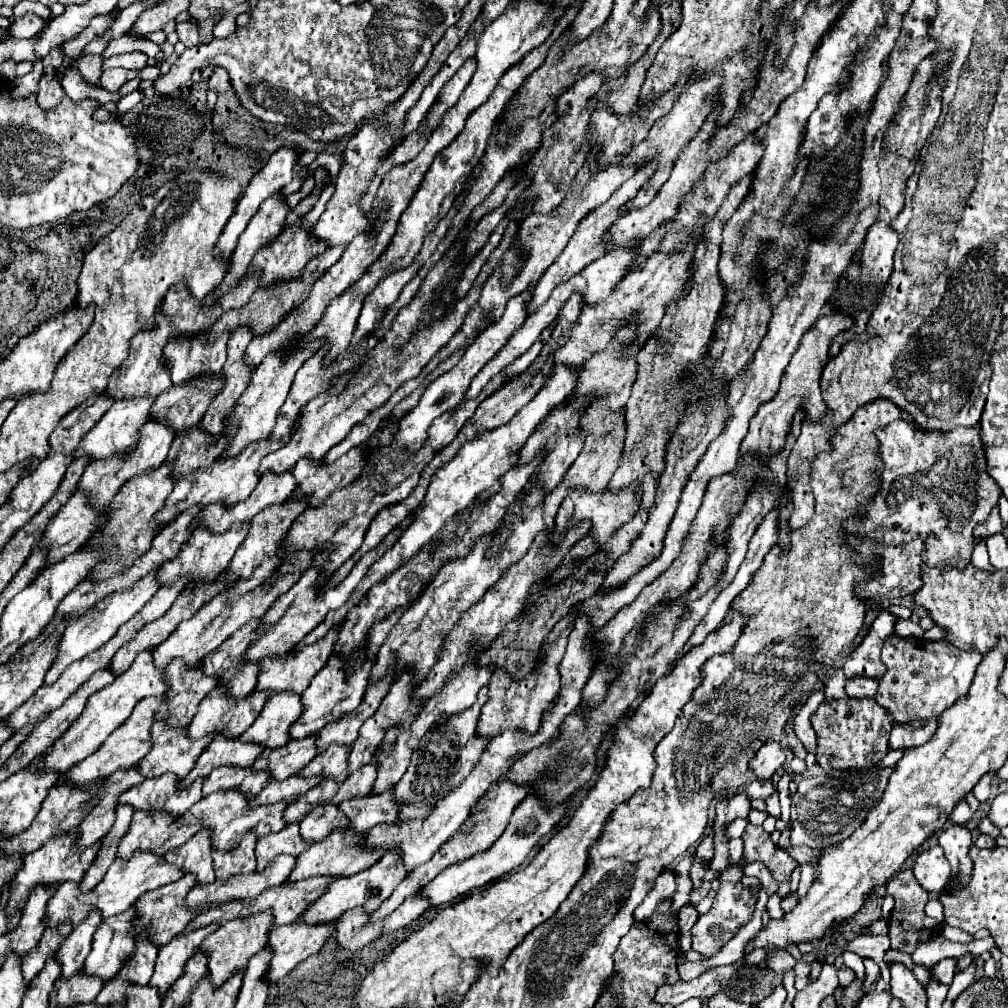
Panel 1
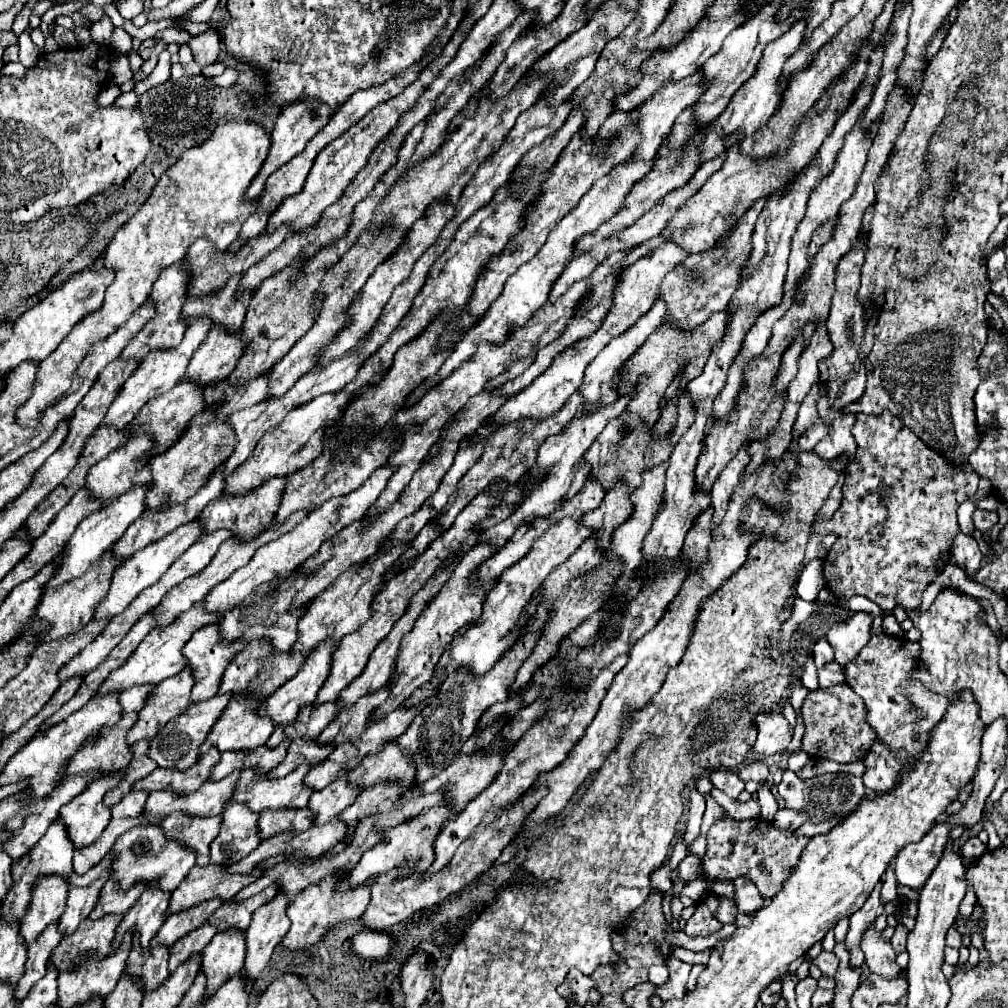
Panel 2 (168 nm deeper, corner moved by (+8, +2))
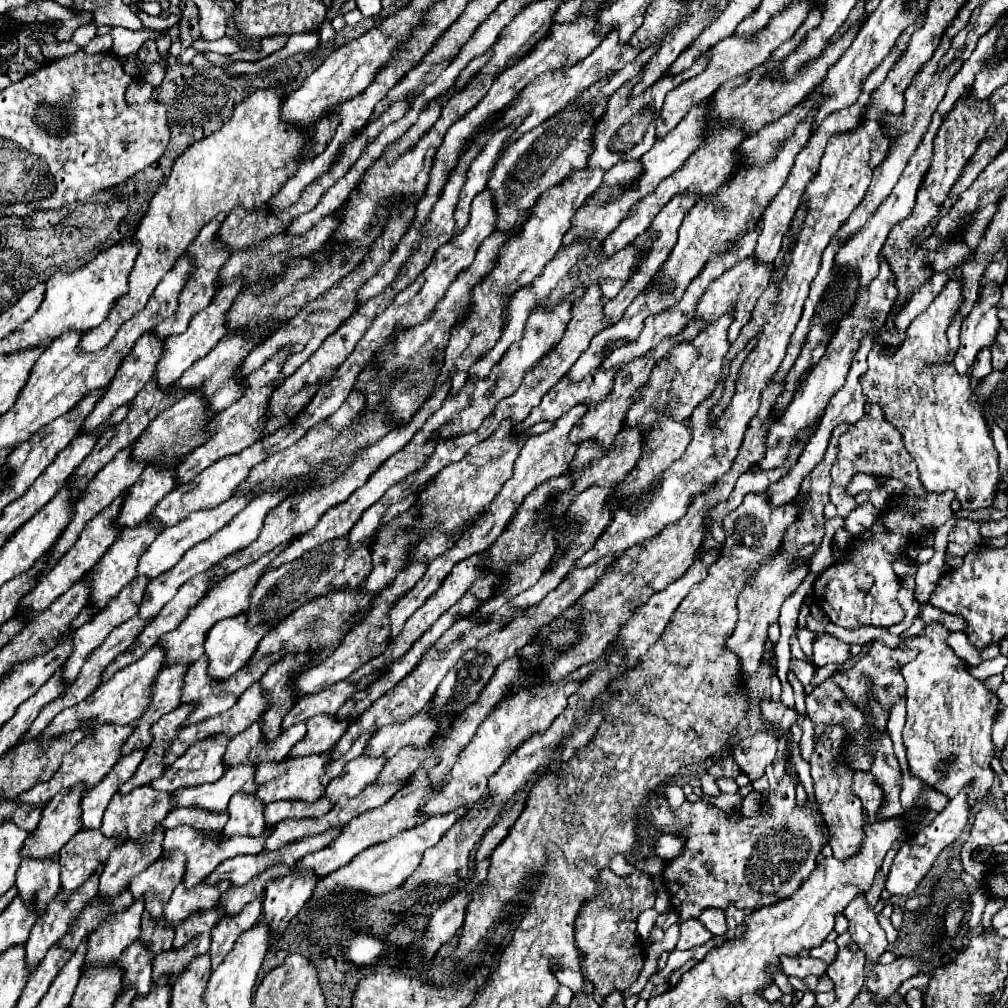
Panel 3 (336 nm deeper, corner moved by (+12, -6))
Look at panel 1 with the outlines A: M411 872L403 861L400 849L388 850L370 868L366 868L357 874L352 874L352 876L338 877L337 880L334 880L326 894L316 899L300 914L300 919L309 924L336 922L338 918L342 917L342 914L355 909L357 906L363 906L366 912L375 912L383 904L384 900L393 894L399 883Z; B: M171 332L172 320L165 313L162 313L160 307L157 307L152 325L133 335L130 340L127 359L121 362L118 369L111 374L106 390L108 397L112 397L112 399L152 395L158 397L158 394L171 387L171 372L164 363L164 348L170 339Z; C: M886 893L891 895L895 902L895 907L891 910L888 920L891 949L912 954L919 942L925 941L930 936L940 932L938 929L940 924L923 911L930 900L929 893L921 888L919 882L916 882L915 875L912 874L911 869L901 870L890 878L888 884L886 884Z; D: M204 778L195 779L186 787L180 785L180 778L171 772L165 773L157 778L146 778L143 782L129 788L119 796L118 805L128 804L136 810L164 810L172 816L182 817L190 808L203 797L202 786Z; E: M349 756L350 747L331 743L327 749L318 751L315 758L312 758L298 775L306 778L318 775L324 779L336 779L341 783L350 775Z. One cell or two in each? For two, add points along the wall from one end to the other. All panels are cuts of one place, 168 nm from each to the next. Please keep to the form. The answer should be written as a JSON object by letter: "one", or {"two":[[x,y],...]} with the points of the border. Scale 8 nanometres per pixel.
{"A":"one","B":"one","C":"one","D":"one","E":"one"}

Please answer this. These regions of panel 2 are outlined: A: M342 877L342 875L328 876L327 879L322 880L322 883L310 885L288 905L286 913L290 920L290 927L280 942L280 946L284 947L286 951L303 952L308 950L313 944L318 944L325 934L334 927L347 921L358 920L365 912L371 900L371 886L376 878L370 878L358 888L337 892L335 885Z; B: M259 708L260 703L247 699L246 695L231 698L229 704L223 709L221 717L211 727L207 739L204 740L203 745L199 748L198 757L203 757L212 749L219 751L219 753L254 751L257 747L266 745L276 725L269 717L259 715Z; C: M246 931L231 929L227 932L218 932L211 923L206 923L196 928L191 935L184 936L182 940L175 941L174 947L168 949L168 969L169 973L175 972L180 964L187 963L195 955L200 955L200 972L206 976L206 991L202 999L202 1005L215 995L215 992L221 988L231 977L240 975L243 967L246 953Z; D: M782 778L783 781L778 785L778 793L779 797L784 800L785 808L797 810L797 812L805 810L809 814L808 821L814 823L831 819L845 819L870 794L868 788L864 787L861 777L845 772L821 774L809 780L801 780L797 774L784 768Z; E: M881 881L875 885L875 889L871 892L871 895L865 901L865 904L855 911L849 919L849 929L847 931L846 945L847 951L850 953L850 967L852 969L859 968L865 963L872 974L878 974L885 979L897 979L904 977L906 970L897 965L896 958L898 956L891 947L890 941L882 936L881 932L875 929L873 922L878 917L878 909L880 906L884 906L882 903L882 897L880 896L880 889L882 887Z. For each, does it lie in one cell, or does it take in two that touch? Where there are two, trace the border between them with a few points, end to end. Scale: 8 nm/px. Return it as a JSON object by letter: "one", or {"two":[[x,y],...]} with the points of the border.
{"A":"one","B":"one","C":{"two":[[217,930],[209,942],[200,954]]},"D":"one","E":{"two":[[871,927],[864,932],[860,942],[864,962]]}}

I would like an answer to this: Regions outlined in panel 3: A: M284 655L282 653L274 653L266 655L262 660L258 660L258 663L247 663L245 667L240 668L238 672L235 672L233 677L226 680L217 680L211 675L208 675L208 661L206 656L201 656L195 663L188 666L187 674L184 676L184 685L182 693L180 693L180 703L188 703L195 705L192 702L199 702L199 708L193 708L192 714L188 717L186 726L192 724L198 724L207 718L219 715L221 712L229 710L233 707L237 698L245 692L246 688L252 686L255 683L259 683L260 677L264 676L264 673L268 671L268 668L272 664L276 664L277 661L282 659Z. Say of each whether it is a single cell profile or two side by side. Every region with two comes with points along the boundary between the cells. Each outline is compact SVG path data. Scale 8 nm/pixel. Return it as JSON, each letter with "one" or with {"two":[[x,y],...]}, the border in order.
{"A":"one"}

